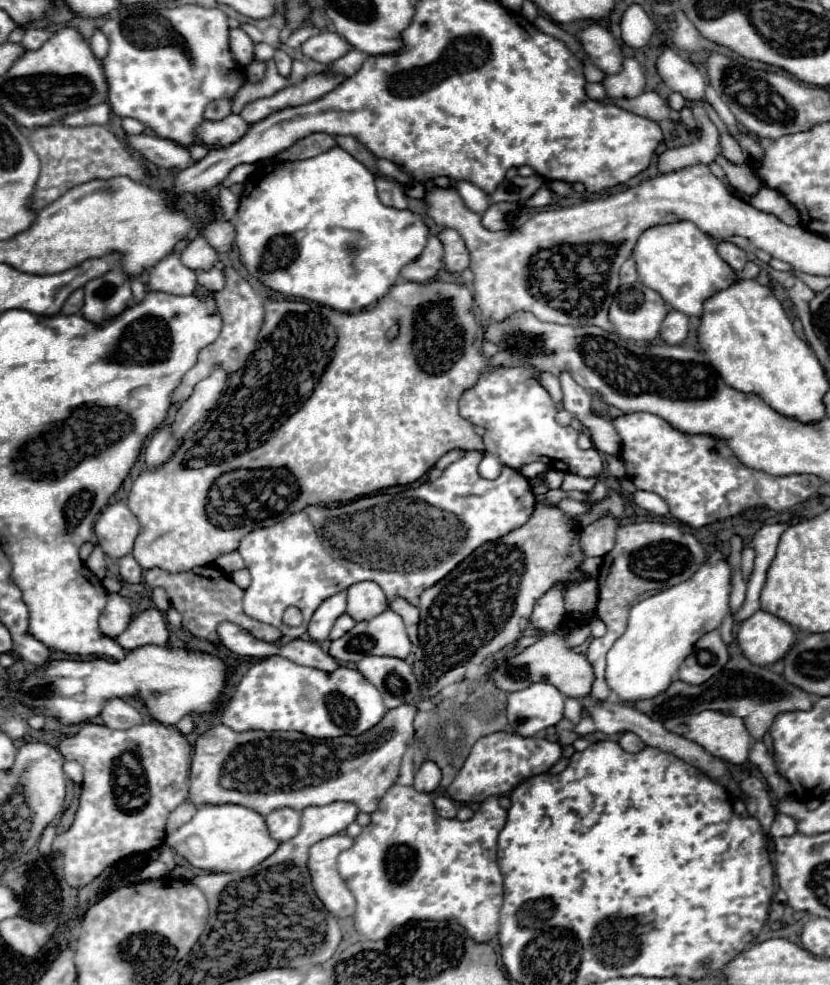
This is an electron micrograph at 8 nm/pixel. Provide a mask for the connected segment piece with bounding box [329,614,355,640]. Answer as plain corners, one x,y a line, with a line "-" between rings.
349,614
339,616
337,622
335,622
335,626
333,626
333,630
331,630
329,640
337,640
337,638
341,638
341,636
343,636
345,632
349,632
353,626
355,626
355,620
353,620

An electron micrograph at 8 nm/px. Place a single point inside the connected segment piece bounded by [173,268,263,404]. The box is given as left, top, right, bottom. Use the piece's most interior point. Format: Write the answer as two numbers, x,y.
242,310

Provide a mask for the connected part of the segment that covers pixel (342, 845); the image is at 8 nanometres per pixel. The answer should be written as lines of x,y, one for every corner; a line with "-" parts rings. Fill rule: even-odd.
335,834
317,842
309,850
309,872
317,898
337,918
353,916
355,900
345,880
337,872
337,856
353,846
353,838
347,834

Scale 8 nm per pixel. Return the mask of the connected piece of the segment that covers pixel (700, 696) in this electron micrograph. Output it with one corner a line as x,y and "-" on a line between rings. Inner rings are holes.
735,656
727,662
723,672
719,672
717,676
713,676
711,680
707,680
701,686
691,686
691,684
677,680
663,694
649,698
649,700
639,700
633,706
639,712
643,712
659,722
663,722
665,716
675,718
681,714
687,716
687,714
695,714
695,712
703,712
703,710
719,710
719,712
743,718
745,726
749,728
749,734
757,740
761,740
763,734
769,730
773,718
779,712
809,710
811,704
813,704
811,696
807,692
803,692
801,688
789,684
783,676
773,674
769,668
751,664
745,656

